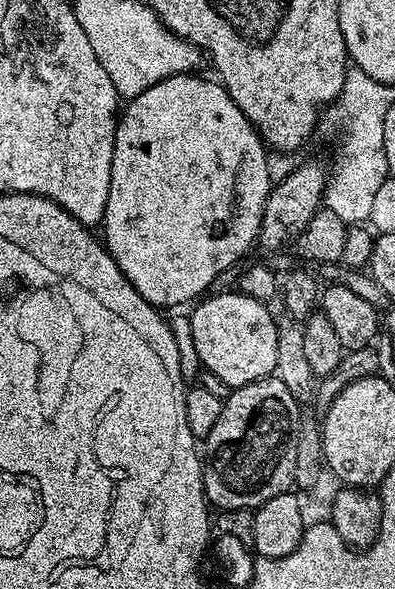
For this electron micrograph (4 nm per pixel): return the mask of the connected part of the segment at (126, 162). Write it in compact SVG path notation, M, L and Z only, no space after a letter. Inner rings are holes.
M195 72L178 74L153 84L153 88L145 88L145 92L141 92L141 96L130 99L122 107L115 124L113 168L109 180L109 200L105 204L101 223L101 231L103 230L104 234L102 237L105 239L107 250L113 256L117 268L121 268L121 272L129 280L129 284L133 284L133 288L137 288L137 292L141 292L141 296L145 296L145 300L149 300L149 304L153 304L156 308L179 306L182 302L192 301L191 303L194 303L200 295L212 289L210 286L254 244L255 237L257 239L260 237L263 209L273 185L268 147L251 125L251 121L243 115L241 108L237 108L237 104L231 99L223 85L215 80L210 82L207 78L198 78L199 76Z

